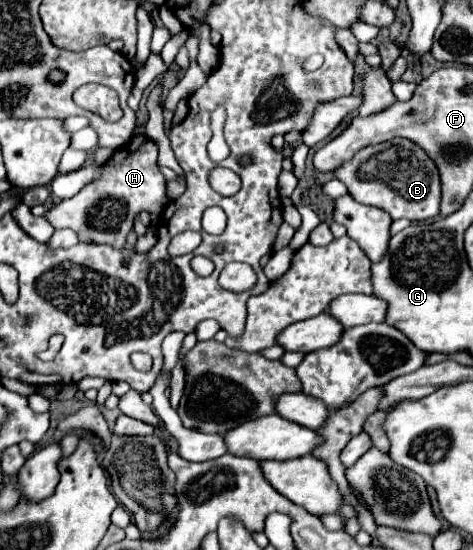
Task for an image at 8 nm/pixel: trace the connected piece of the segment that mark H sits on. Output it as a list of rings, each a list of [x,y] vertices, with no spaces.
[[[133,135],[119,149],[119,153],[121,154],[115,154],[115,167],[109,167],[109,161],[107,161],[99,179],[87,183],[75,197],[63,199],[45,215],[55,229],[69,227],[79,235],[79,241],[123,247],[127,233],[133,229],[133,219],[137,217],[137,213],[141,213],[141,211],[163,211],[163,207],[167,205],[169,199],[165,195],[165,177],[157,169],[157,145],[143,135]]]

